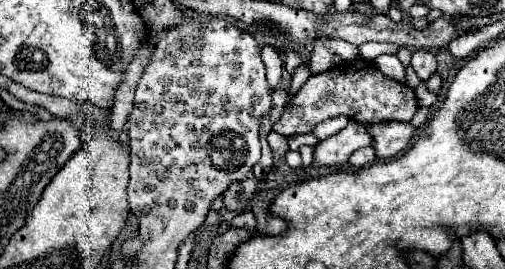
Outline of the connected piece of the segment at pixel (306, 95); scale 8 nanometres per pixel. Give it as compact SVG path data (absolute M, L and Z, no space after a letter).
M354 59L342 61L340 65L320 75L310 75L304 87L286 103L280 119L272 125L272 129L284 137L310 133L316 123L338 115L346 115L348 119L366 125L384 121L410 121L416 109L418 101L408 85L382 75L372 61Z

